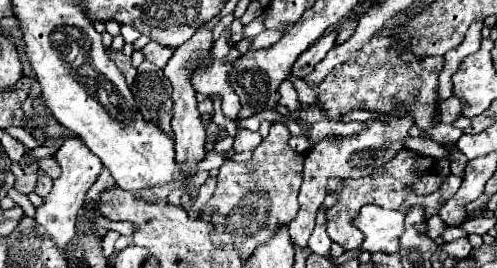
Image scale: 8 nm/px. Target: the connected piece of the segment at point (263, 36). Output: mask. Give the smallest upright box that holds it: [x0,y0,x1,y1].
[252,25,293,50]

